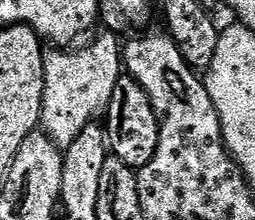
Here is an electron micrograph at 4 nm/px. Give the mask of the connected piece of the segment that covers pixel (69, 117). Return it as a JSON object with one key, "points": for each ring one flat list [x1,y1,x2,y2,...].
{"points":[[103,34,89,47,45,50,40,127,61,149,71,145,82,130,95,124,107,112,114,87,122,74,121,40,116,40,119,38,115,34]]}

